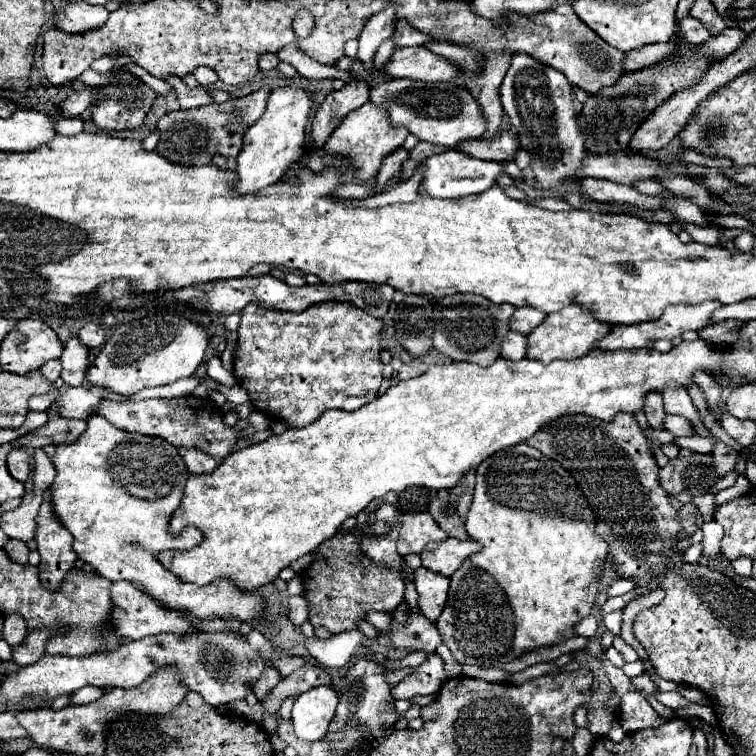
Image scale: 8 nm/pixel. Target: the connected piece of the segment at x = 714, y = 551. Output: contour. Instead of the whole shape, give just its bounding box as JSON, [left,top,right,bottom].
[702,521,722,559]

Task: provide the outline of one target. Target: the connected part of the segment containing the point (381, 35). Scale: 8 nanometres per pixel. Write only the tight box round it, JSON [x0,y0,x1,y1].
[356,5,394,71]

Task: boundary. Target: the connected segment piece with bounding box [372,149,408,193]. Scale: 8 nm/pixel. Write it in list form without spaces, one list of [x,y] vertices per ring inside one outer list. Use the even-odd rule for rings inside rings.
[[[398,149],[394,153],[390,153],[386,159],[384,159],[384,165],[376,177],[376,183],[372,187],[372,193],[380,193],[390,179],[398,177],[400,171],[402,171],[402,163],[408,159],[408,151],[406,149]]]

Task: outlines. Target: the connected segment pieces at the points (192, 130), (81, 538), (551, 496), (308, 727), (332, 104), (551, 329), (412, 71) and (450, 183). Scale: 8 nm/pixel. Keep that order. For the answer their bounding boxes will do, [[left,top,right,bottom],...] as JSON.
[[156,87,270,165],[50,417,262,623],[436,443,608,667],[292,687,338,741],[310,81,370,149],[526,305,610,363],[382,47,458,81],[418,151,502,199]]

